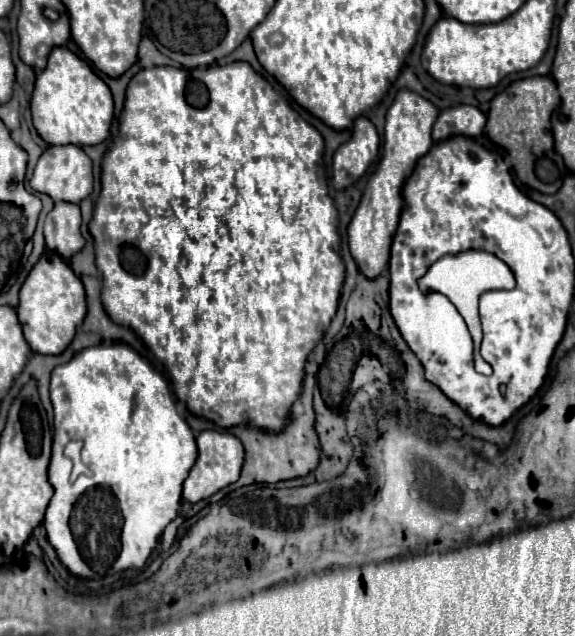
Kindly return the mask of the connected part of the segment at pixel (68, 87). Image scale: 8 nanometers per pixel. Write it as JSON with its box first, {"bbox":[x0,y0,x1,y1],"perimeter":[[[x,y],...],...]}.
{"bbox":[30,46,114,146],"perimeter":[[[64,46],[52,48],[48,66],[36,78],[30,108],[34,128],[50,146],[96,146],[108,138],[114,118],[114,102],[108,86],[82,58]]]}

